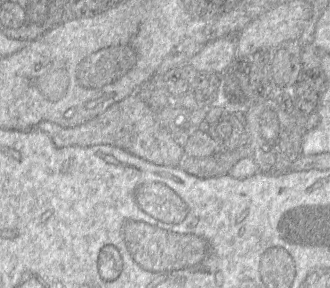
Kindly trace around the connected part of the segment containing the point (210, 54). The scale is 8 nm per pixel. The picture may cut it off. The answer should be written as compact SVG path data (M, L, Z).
M225 36L214 41L209 41L202 50L189 61L189 66L199 72L222 74L235 59L236 36Z

